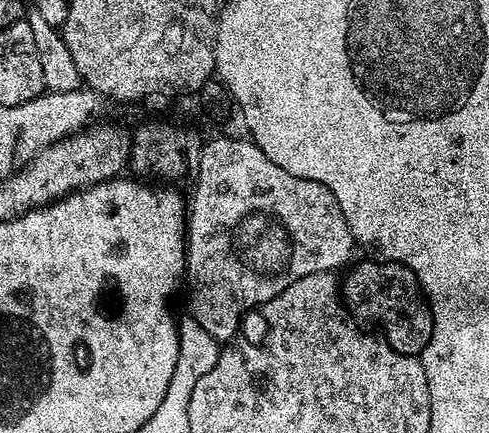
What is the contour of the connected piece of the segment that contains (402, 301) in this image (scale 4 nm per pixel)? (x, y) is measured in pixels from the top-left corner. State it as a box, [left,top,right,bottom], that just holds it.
[343,259,432,357]

